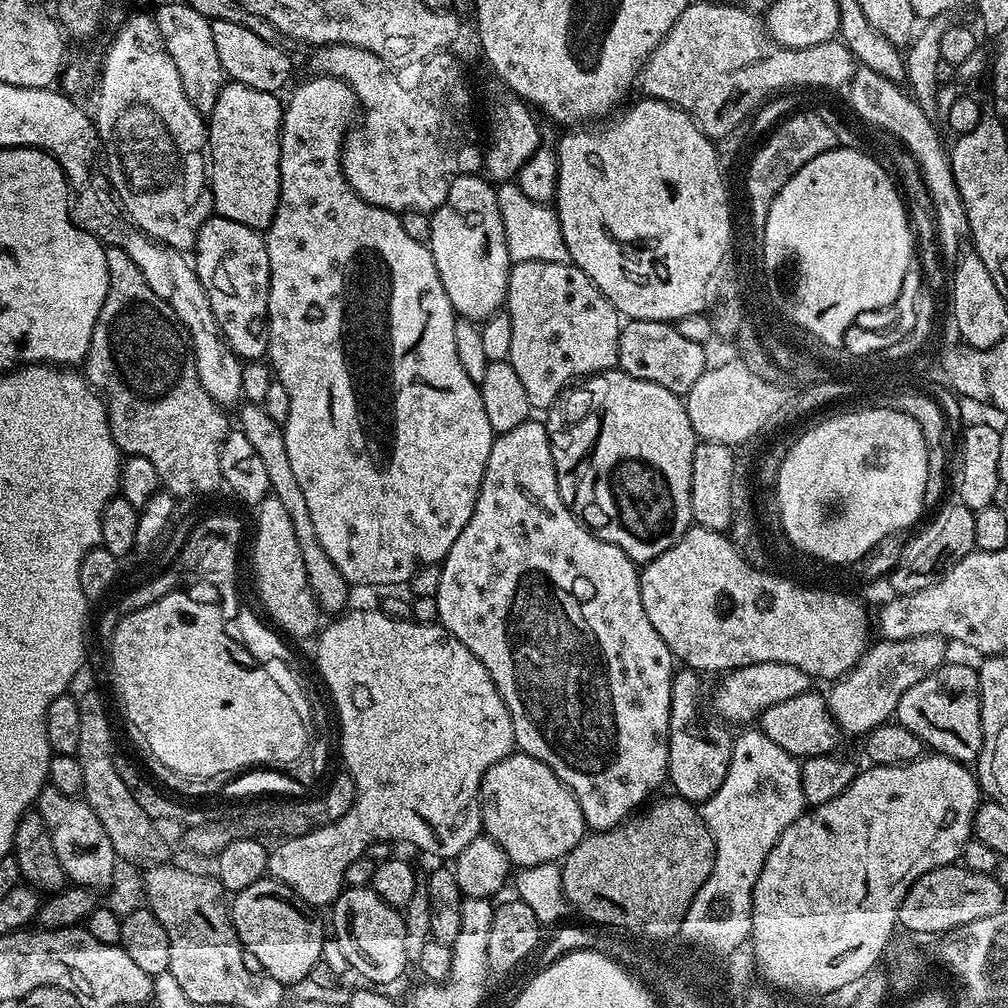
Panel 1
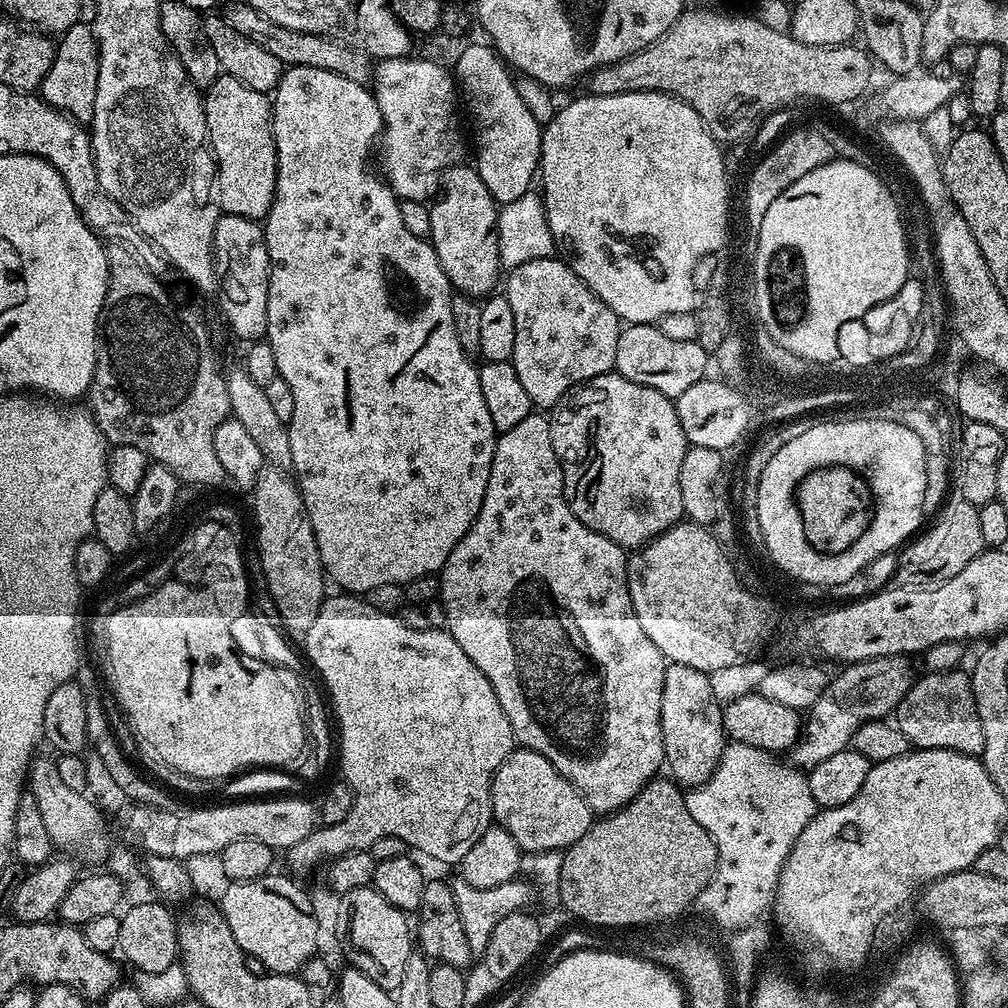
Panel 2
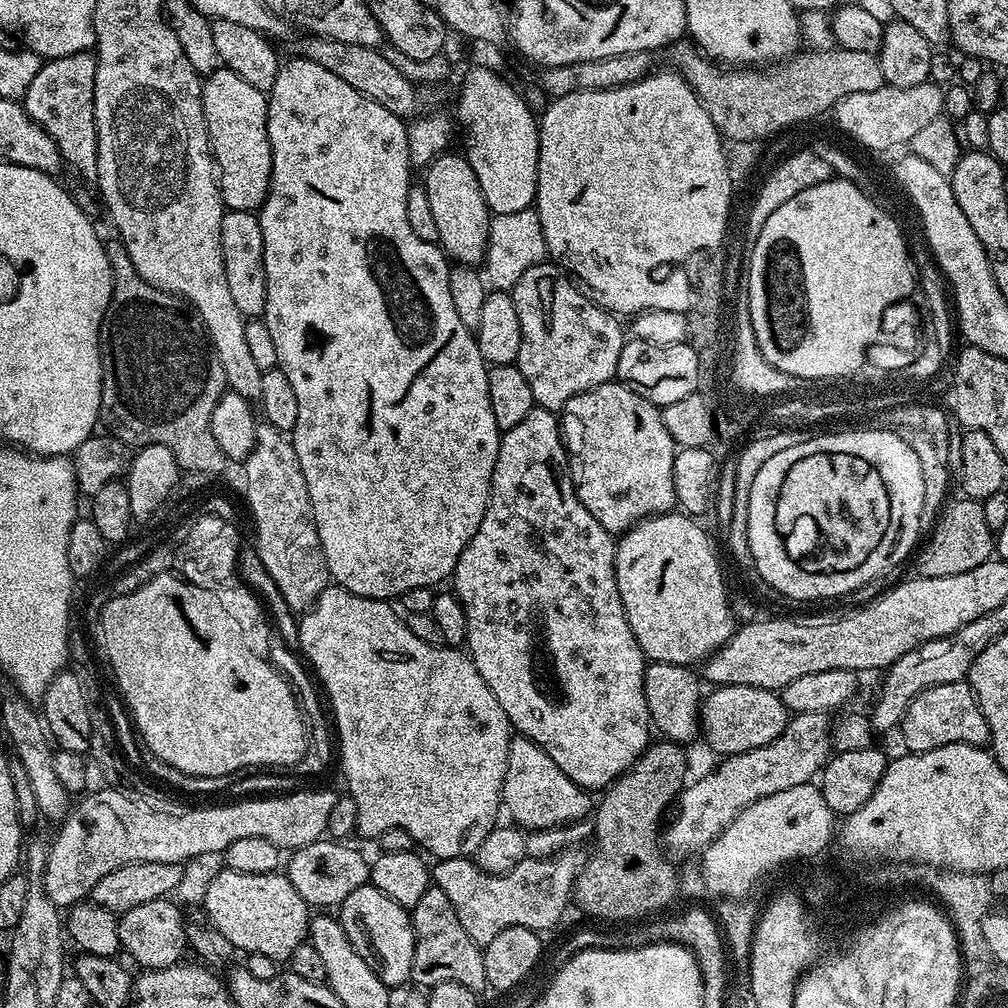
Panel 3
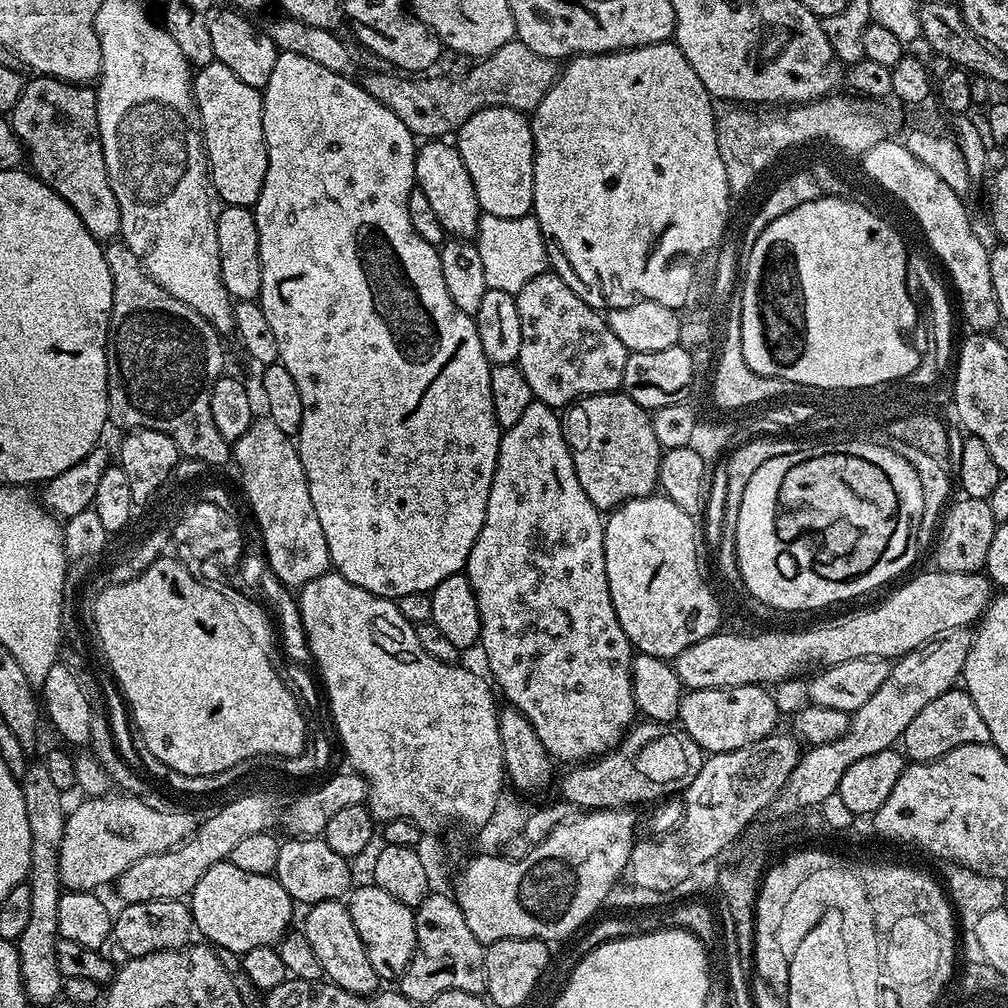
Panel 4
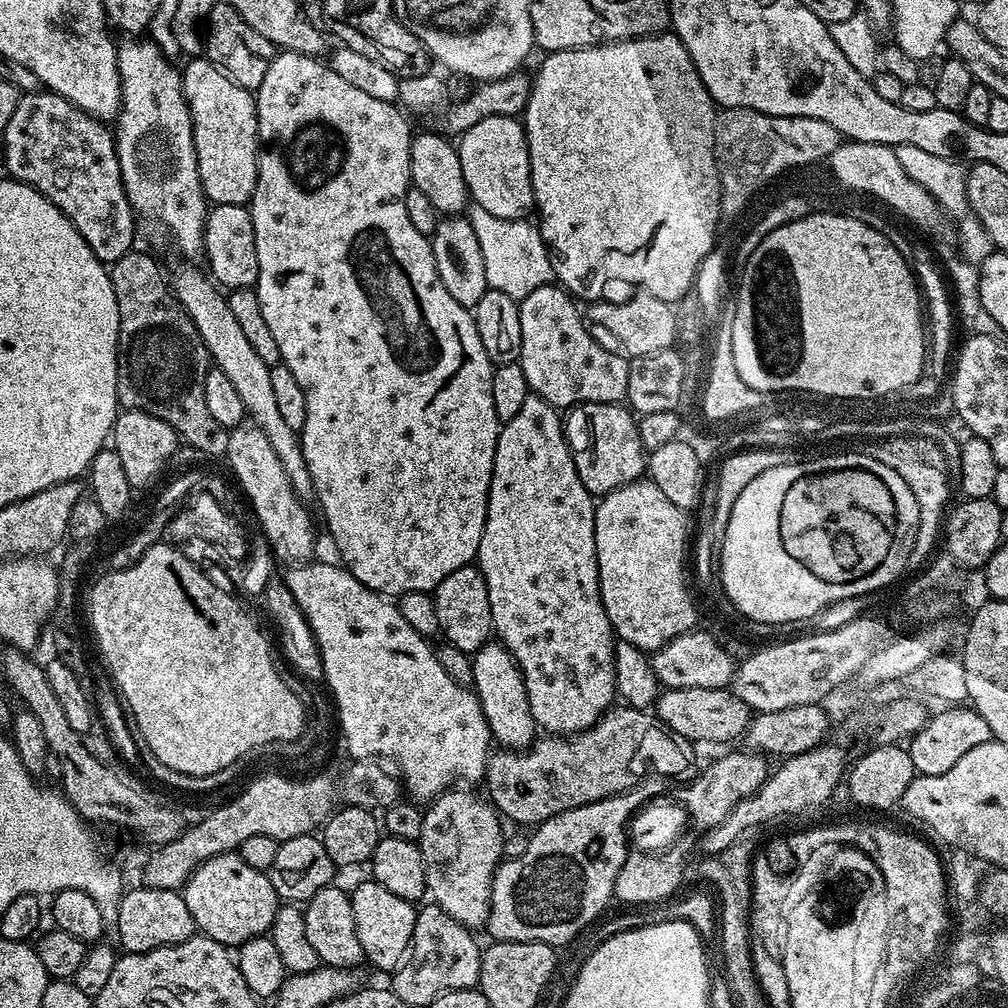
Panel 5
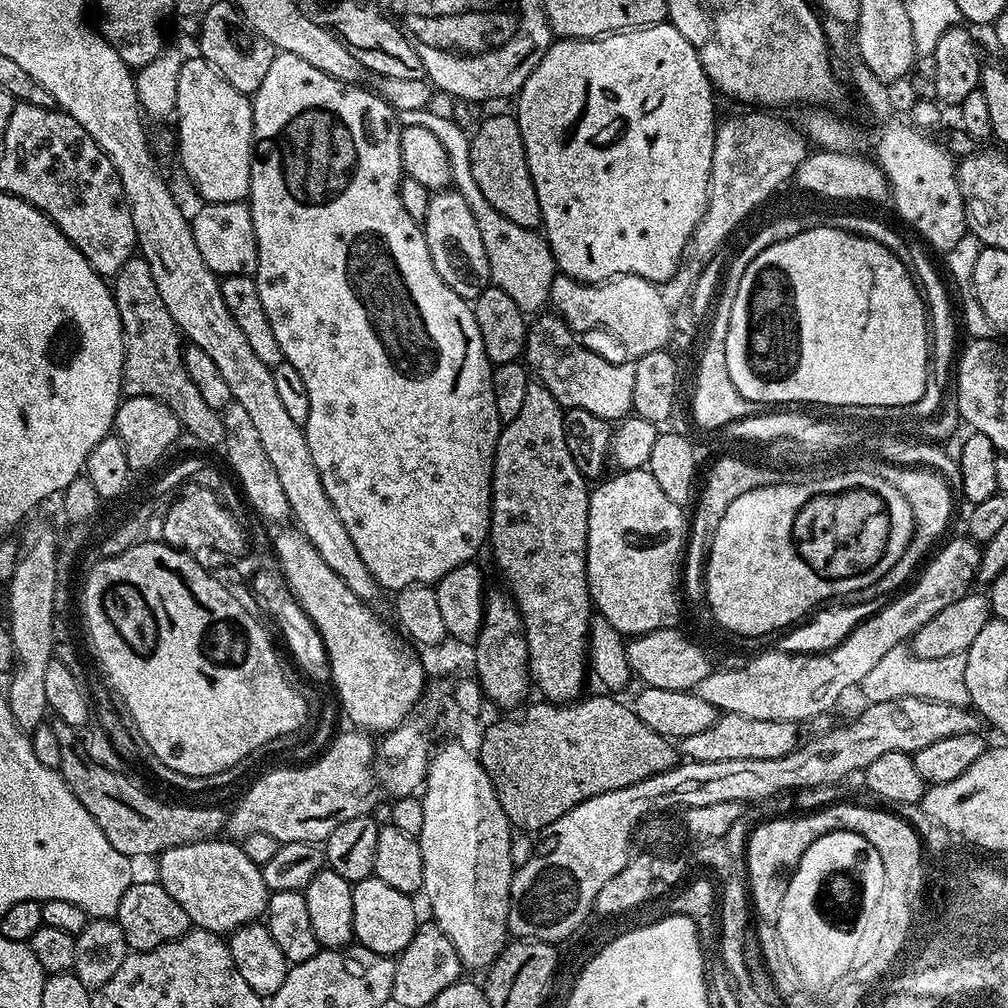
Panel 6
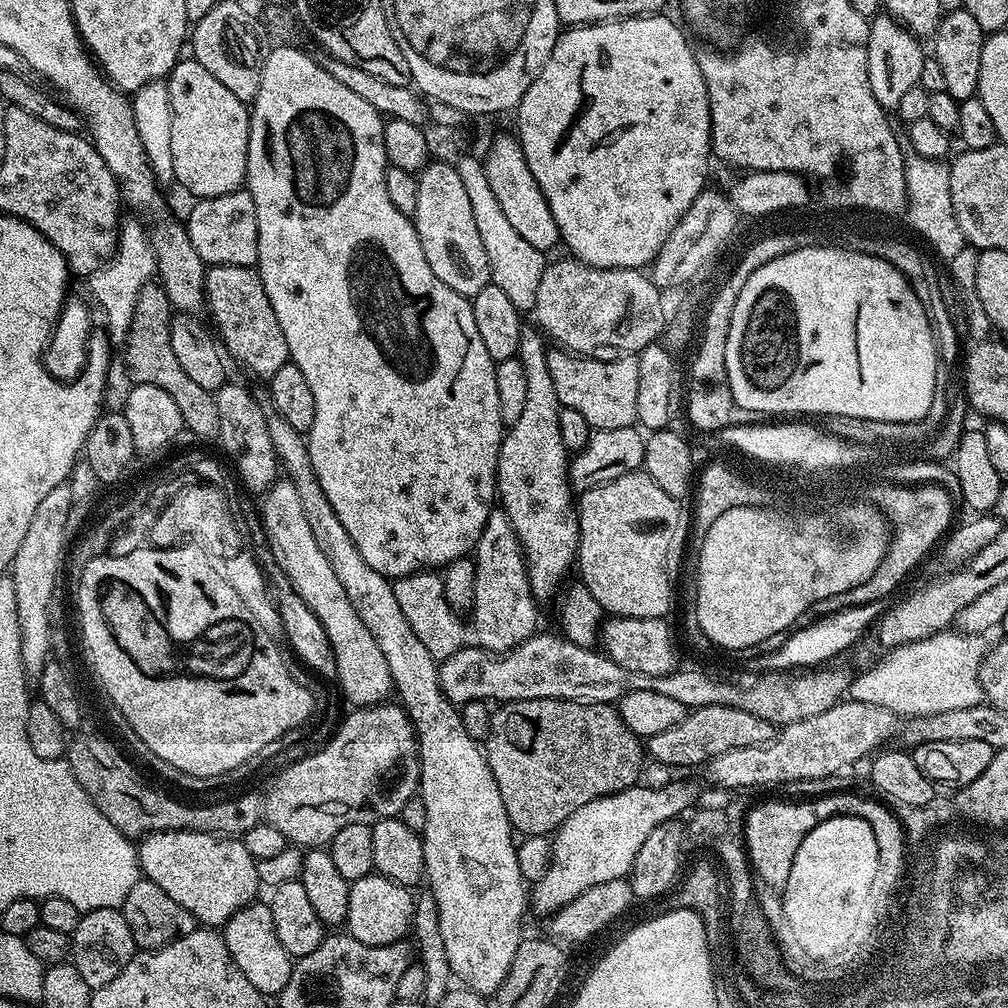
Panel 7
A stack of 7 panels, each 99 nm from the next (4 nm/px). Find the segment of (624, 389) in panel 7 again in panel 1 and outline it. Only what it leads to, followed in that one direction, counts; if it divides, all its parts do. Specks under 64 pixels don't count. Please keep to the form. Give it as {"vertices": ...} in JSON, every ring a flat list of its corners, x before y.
{"vertices":[[513,263,506,311,511,327,507,361,518,373,533,409,547,410,573,382,617,367,622,317,575,264]]}

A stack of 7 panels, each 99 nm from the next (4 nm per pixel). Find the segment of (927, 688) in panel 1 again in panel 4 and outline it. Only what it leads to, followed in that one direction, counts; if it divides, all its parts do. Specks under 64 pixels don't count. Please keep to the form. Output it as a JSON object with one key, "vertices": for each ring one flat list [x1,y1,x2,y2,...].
{"vertices":[[960,686,954,687,946,694,938,694,934,702,926,702,922,711,910,726,906,726,902,737,902,752,909,761,926,764,929,760,942,758,950,750,967,744,991,744,990,730,986,730,986,722,982,722,982,714,978,714,978,706,974,706,974,698]]}

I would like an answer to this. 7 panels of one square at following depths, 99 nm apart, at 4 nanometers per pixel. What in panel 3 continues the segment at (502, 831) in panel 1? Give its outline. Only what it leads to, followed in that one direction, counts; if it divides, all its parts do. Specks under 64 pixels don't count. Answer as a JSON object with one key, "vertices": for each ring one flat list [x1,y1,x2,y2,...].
{"vertices":[[513,735,508,751,502,808,517,820,513,821,521,829,561,828,564,824,585,819,594,808,594,800,588,796,591,795,585,789,579,788,573,780,566,778,566,774,562,774,562,770,558,770,558,766,554,766,552,759,533,740]]}

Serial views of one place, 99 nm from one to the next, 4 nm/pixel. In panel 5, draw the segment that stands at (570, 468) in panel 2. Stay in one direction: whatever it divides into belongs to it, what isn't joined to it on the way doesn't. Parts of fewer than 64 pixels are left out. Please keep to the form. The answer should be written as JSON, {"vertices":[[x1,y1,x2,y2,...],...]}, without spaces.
{"vertices":[[623,403,575,405,564,420,564,437,568,439,578,478,582,478,582,486,586,486,593,497,605,496,645,475,646,451,642,446,640,425]]}

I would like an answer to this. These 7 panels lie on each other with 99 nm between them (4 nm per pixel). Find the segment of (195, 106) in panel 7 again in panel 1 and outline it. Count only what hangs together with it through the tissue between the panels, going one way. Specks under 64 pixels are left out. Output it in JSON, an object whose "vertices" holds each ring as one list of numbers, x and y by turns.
{"vertices":[[228,82,218,94,218,102,214,102,214,110,206,120,206,152,210,157,210,187,215,215,230,218,230,222,242,222,242,226,250,226,257,230,267,230,272,225,280,205,280,124,284,121,284,109,280,98,274,92,263,92,262,90,254,90,245,84]]}

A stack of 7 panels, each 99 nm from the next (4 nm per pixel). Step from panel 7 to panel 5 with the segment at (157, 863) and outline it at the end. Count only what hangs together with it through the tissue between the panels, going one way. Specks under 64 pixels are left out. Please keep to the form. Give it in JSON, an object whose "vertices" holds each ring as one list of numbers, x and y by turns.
{"vertices":[[231,852,199,864,184,885,182,895,186,906,190,906,197,929,225,946,239,946,250,938,265,935,282,903,268,873,246,866,239,854]]}

